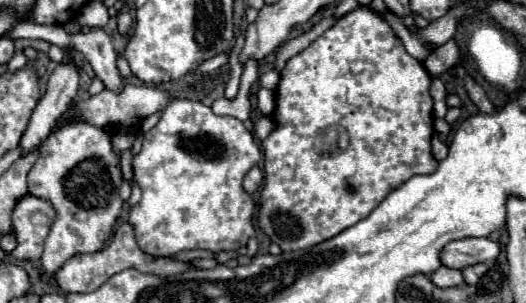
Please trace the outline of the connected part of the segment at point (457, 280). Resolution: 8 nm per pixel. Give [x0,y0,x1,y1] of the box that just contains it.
[431,267,463,287]

